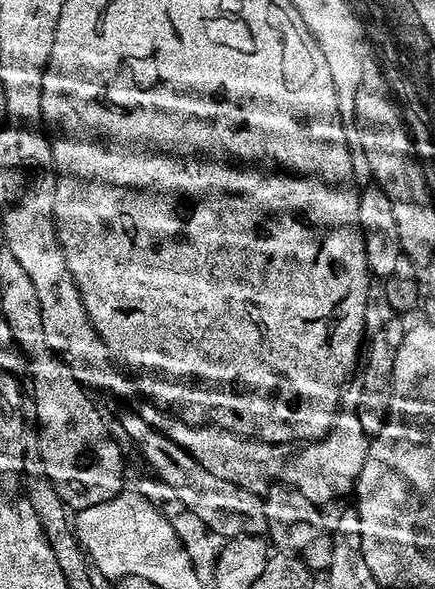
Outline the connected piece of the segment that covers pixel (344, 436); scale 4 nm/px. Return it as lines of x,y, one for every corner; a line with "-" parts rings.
146,399
140,402
137,412
141,419
145,419
145,423
149,423
149,427
173,439
173,443
193,455
193,459
197,459
205,471
210,471
212,475
218,475
229,483
237,483
237,487
259,491
272,483
287,485
290,489
301,490
305,499
323,507
326,506
326,501
335,501
346,493
348,496
354,490
355,480
365,463
369,435
361,427
361,419
354,408
340,408
335,414
331,430
318,441
270,445
264,441
253,441
249,437
236,437
228,429
210,423
190,425

